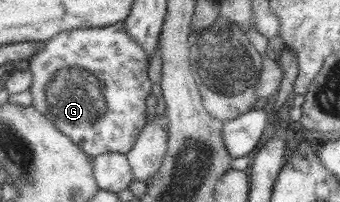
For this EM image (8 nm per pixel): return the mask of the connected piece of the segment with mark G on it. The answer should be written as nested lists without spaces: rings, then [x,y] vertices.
[[[119,22],[94,28],[63,30],[42,43],[37,53],[28,60],[32,82],[28,92],[36,112],[45,114],[58,132],[63,132],[82,152],[95,157],[107,152],[125,155],[136,142],[145,125],[145,98],[150,94],[151,82],[147,75],[149,58],[139,44]]]

